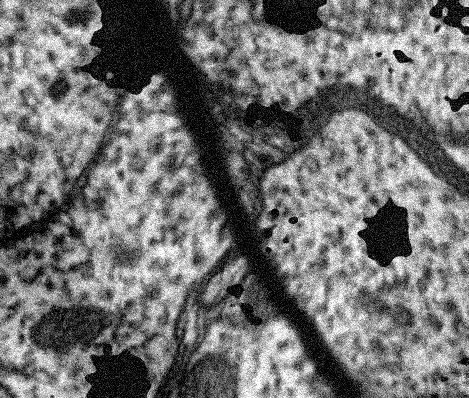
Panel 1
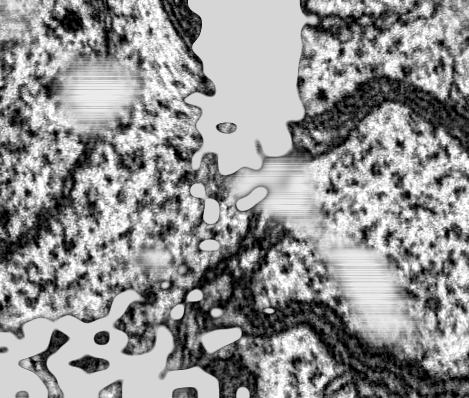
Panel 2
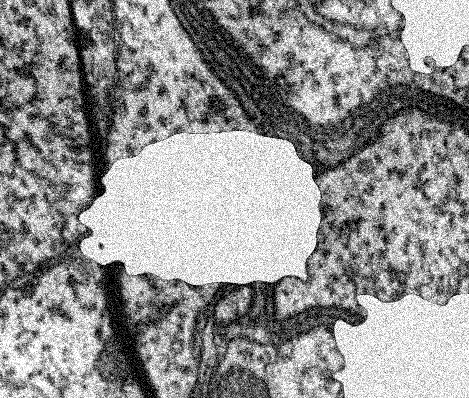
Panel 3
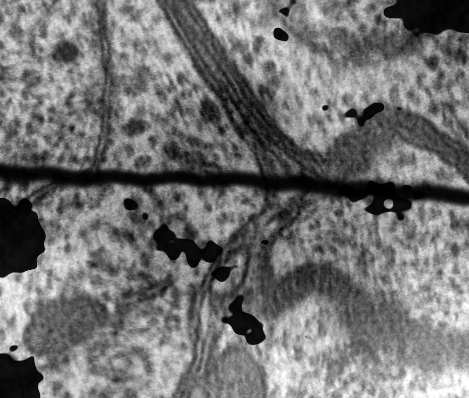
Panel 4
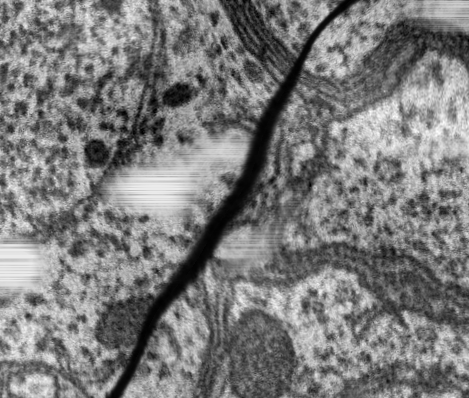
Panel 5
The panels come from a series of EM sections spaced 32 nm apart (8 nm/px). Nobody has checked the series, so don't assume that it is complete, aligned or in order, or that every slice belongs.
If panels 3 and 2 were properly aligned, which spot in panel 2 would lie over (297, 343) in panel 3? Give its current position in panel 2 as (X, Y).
(283, 333)

